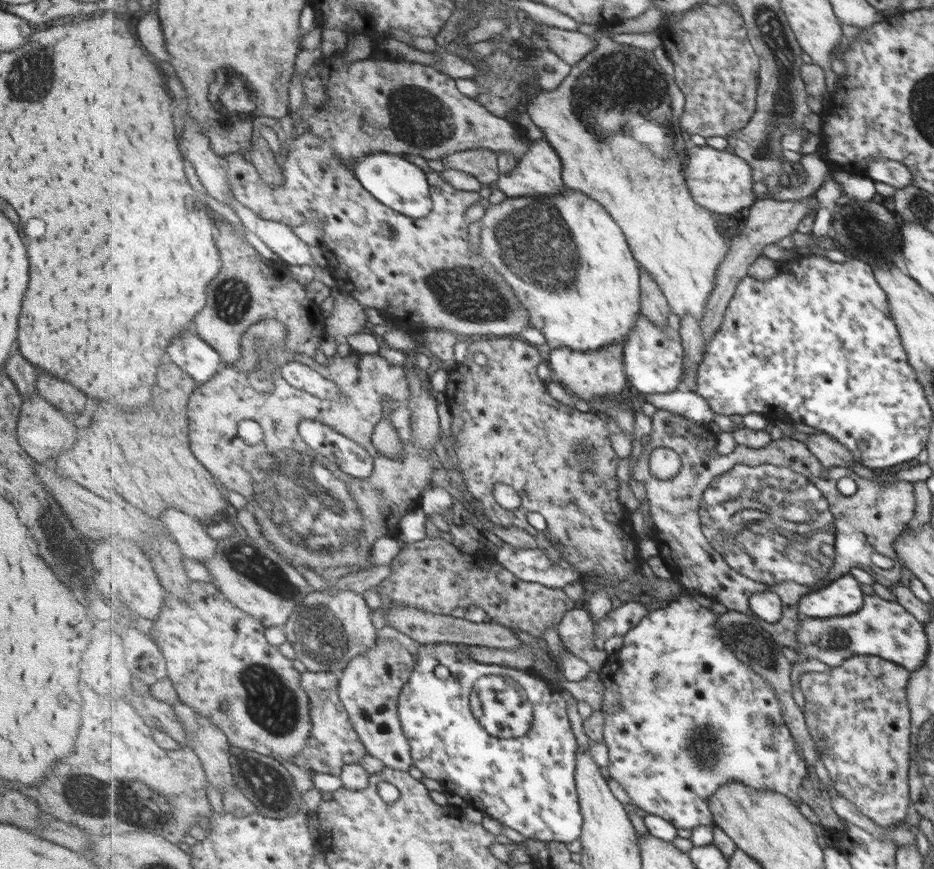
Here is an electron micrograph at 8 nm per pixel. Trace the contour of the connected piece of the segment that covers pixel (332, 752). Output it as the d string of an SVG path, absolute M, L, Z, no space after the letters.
M306 671L302 673L302 686L309 696L309 702L311 702L309 716L313 719L310 740L307 741L309 746L301 750L297 756L291 756L287 761L314 772L340 776L345 767L359 764L361 758L368 753L340 699L340 679L332 671Z

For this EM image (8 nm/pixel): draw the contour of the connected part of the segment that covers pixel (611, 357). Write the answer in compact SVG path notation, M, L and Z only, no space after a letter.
M607 345L594 351L578 351L562 346L552 349L548 356L548 365L554 380L565 385L569 392L583 400L583 402L595 402L603 396L623 396L623 390L627 388L625 369L624 345Z

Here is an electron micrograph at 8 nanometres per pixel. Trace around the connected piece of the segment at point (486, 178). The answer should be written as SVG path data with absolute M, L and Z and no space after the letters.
M486 148L461 151L441 160L445 168L461 170L478 179L482 186L497 184L500 178L498 153Z

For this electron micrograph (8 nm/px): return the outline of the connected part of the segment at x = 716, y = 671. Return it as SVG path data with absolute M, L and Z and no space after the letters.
M687 596L677 597L672 603L663 609L655 609L650 612L635 628L632 628L623 636L623 644L610 656L609 664L598 671L599 678L605 686L603 694L603 706L601 706L604 719L604 743L609 748L609 773L611 778L617 780L631 799L631 807L637 807L647 814L653 814L671 821L673 826L685 830L693 830L698 826L716 826L714 813L711 811L710 800L729 781L741 781L755 790L761 792L773 792L782 797L789 798L791 802L797 798L797 788L801 784L801 778L805 776L805 764L799 760L793 740L789 736L789 730L783 724L783 715L779 710L777 697L771 689L771 685L755 673L749 665L741 662L737 655L727 646L721 638L720 630L716 627L721 615L719 606L709 608L701 606L695 598Z

